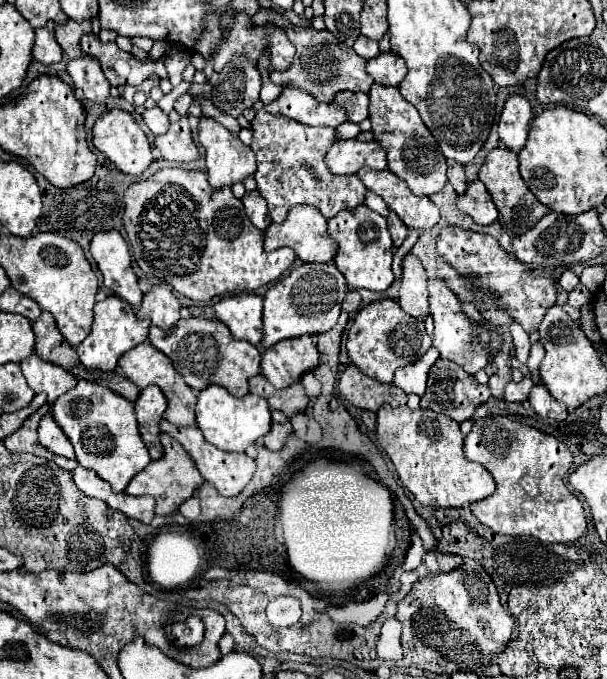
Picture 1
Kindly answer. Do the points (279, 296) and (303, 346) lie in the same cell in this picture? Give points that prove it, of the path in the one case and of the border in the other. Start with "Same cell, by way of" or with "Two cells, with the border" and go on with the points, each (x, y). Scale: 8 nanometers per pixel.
Two cells, with the border (261, 350), (273, 347), (275, 344), (281, 343), (283, 340), (298, 338), (299, 336), (304, 335), (312, 335)

